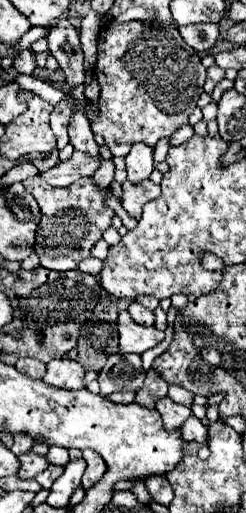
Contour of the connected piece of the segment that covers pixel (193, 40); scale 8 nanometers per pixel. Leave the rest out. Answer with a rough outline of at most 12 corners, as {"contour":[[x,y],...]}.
{"contour":[[218,24],[180,26],[180,36],[196,52],[216,44]]}

